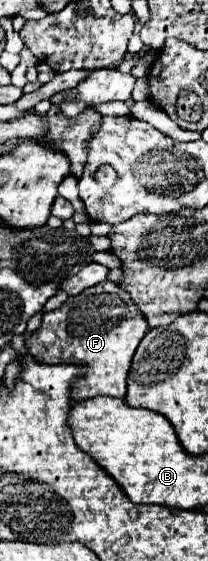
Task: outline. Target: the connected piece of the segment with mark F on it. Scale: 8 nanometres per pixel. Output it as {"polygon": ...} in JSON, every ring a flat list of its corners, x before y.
{"polygon":[[106,280,74,298,68,298,60,312,64,314,60,322,52,322,52,312,44,314,38,332,32,332,26,340,28,354,42,364,76,362,86,366,86,372,72,384,70,398,74,402,94,396,124,398,132,356,140,340,150,330,146,318,142,318,142,312,130,300,130,294,126,294,126,290,122,290,118,284]]}

